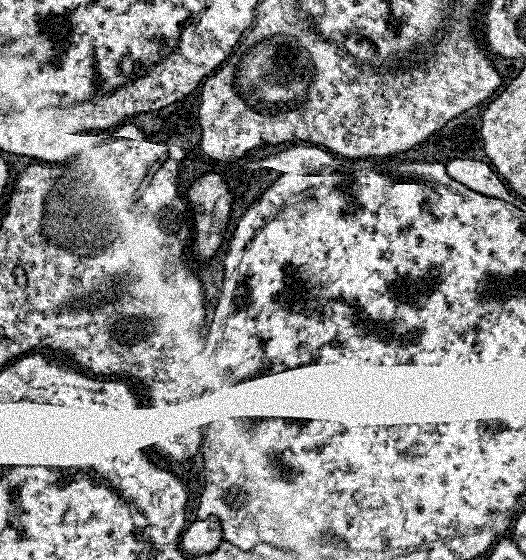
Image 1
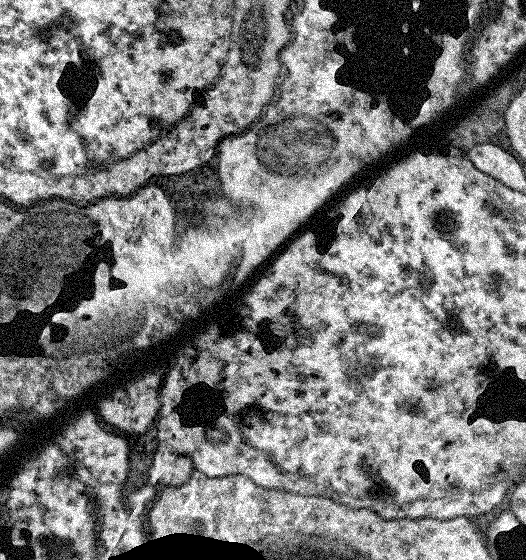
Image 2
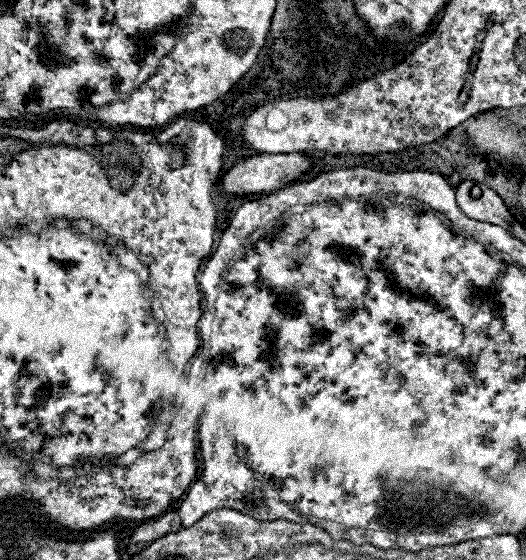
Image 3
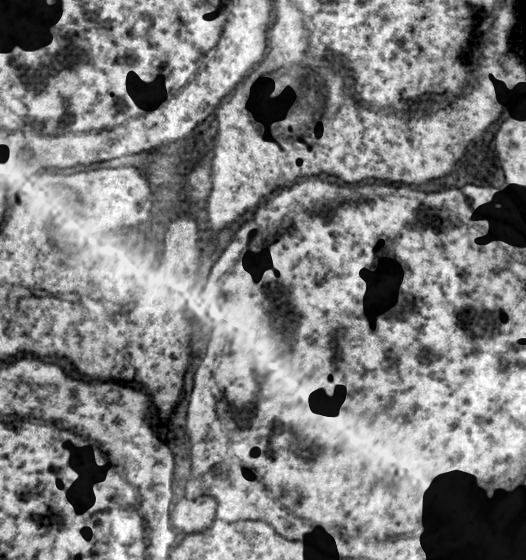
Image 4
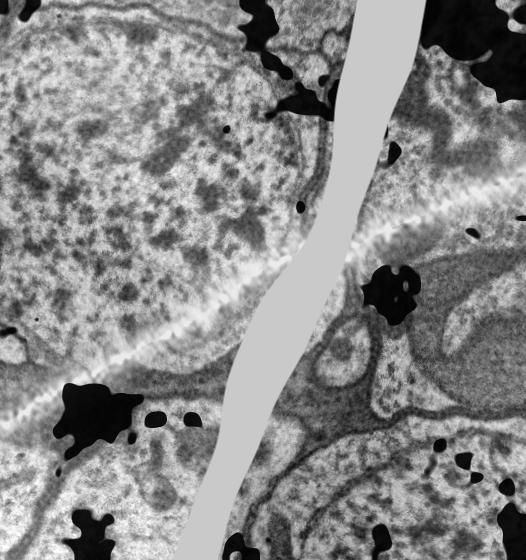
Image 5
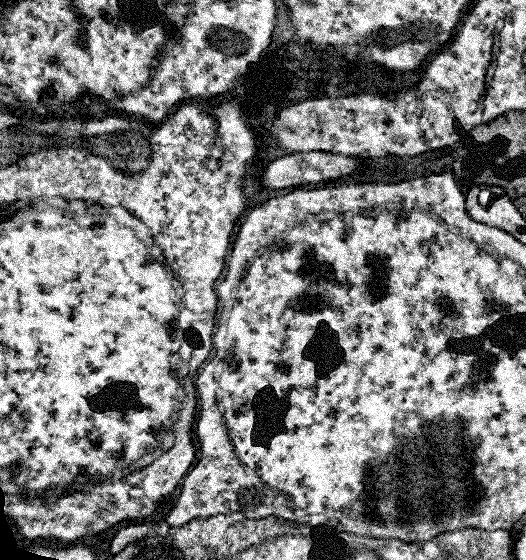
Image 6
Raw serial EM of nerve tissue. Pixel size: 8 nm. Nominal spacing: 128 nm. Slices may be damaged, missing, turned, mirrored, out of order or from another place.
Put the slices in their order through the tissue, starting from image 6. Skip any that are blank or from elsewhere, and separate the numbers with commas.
6, 3, 5, 2, 1, 4

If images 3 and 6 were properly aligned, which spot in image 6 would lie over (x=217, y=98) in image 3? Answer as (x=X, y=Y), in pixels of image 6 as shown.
(x=228, y=102)

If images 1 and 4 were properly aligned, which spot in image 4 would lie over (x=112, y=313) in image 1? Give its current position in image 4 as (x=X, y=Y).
(x=97, y=322)

